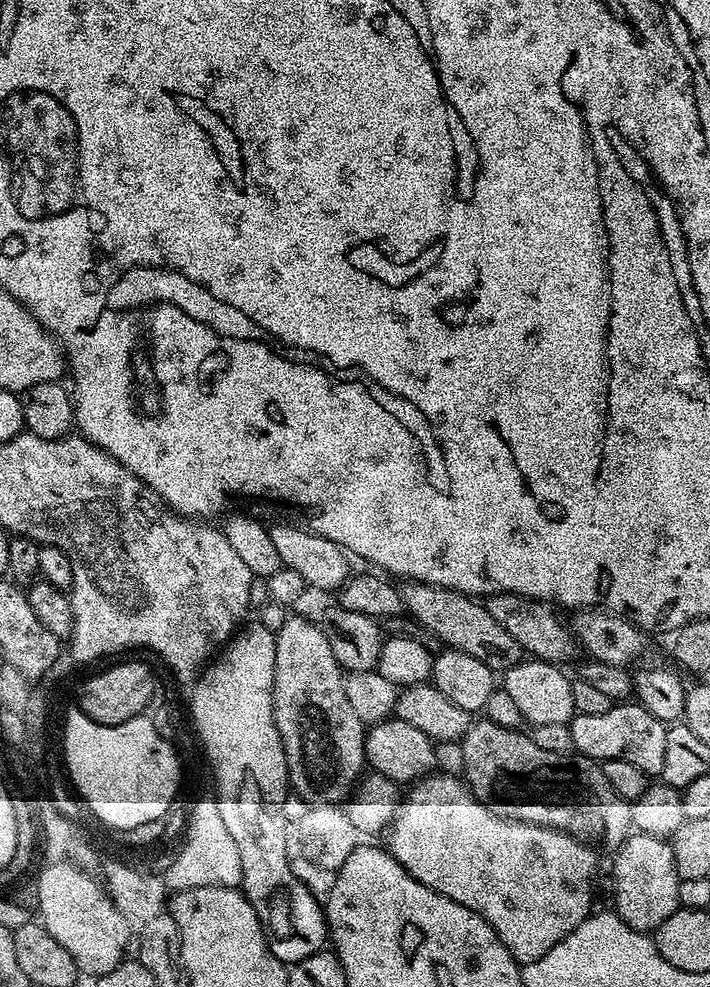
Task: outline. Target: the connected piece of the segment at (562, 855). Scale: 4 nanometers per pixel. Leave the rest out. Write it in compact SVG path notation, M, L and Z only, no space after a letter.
M429 774L407 789L406 799L387 829L386 850L418 882L482 916L517 964L523 966L542 958L546 950L558 946L593 911L595 851L565 832L498 815L472 795L472 789L459 775L436 775Z

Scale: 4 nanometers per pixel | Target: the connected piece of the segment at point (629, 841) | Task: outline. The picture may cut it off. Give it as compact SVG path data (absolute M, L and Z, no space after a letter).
M636 832L620 843L613 856L616 856L612 860L612 880L616 883L616 905L614 905L616 915L620 916L622 922L633 928L635 932L655 933L656 928L662 926L662 922L666 922L666 918L670 918L670 914L674 914L680 907L678 886L681 878L676 873L674 850L671 843L663 836Z

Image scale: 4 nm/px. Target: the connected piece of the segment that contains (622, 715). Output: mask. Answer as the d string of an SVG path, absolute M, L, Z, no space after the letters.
M616 702L610 710L606 710L606 714L577 712L568 729L572 747L579 755L597 762L622 758L626 762L634 762L634 766L638 766L638 770L642 770L649 778L659 777L666 754L668 728L665 721L654 718L654 714L647 712L640 703Z

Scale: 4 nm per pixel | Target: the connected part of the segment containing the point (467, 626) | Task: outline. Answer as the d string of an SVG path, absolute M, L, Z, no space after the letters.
M410 580L399 585L404 599L404 612L417 622L425 633L436 636L445 649L465 652L470 658L478 658L493 673L503 674L525 659L526 653L518 641L510 638L507 630L484 608L483 603L466 596L455 588L443 588Z

